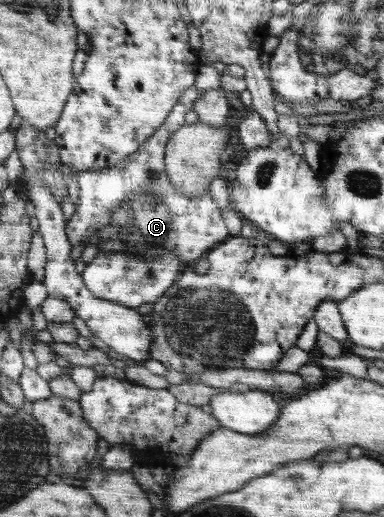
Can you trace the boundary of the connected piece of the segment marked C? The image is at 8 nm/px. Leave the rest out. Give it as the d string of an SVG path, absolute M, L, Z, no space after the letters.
M196 87L184 90L183 97L176 102L174 109L159 129L140 147L139 151L117 166L106 167L104 171L79 173L78 205L72 218L66 222L67 236L72 242L72 247L96 245L102 252L123 251L142 256L144 260L155 259L164 252L174 252L180 258L180 269L184 270L190 269L201 257L205 257L209 250L230 237L222 212L208 192L194 197L182 195L174 190L165 173L164 157L167 144L171 141L172 134L185 125L186 113L192 111L194 101L201 94Z

